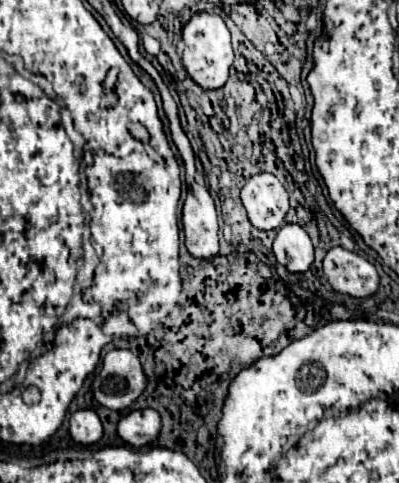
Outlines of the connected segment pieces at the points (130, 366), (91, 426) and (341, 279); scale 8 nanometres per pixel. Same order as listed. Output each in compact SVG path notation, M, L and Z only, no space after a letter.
M110 350L102 360L100 372L92 380L98 404L110 410L128 408L146 388L140 360L130 350Z
M78 410L70 416L70 436L78 444L94 444L102 438L102 424L94 410Z
M334 246L326 252L322 268L330 286L352 298L372 296L380 282L376 268L368 260L342 246Z

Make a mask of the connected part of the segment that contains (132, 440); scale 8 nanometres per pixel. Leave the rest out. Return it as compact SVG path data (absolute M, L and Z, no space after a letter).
M152 408L132 410L118 422L118 436L130 446L146 446L160 434L160 416Z

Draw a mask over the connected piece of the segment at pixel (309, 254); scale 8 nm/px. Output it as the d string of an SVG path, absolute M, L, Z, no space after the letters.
M284 224L274 240L276 260L292 274L306 272L314 260L314 248L308 234L298 224Z

